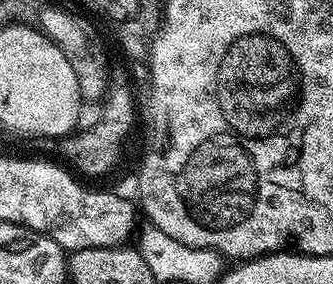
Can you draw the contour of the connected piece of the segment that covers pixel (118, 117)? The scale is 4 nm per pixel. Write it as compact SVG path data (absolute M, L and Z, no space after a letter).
M114 64L108 73L107 89L102 97L100 119L88 129L77 130L59 140L61 153L79 174L100 177L106 174L118 161L122 143L127 137L136 117L134 97L128 83L130 75L122 65Z

